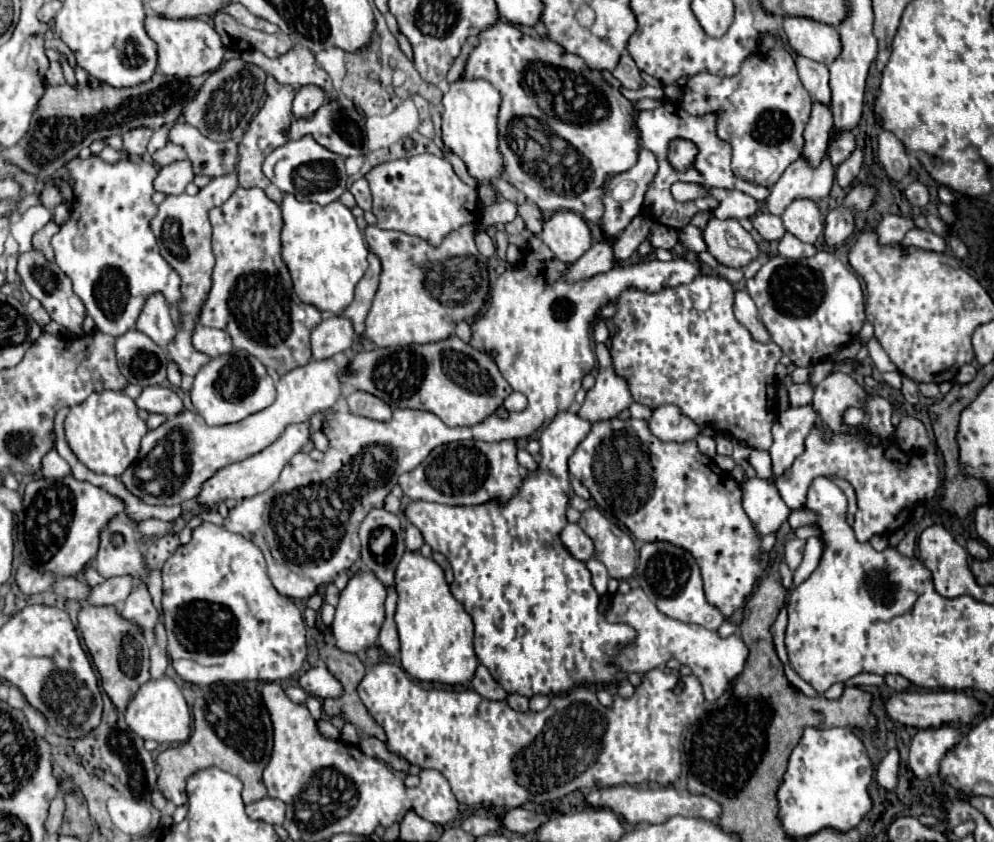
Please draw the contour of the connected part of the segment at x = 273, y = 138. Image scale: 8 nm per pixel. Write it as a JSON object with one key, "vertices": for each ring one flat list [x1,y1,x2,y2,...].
{"vertices":[[267,76,267,80,265,80,265,94,267,94,267,100,265,100,263,108,255,114,255,118,251,120,247,132,243,134,243,140,239,142,239,166,237,166,237,174,239,174,239,186,241,188,257,186,257,188,261,188,267,194,269,200,273,200,275,204,281,204,283,192,277,190,277,188,267,188,267,186,271,186,271,182,263,176,261,164,263,164,267,154,271,154,277,146,283,146,289,140,287,134,289,134,289,124,291,124,291,118,293,118,291,102,295,98,295,88,277,82,273,76]]}

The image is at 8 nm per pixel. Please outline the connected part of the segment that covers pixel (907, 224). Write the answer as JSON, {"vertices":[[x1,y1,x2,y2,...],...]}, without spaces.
{"vertices":[[887,214,879,222,879,226,875,228,875,234,879,238,879,244,897,246,901,242,901,238,905,236,905,232,911,230,911,228,923,228,925,230,927,228,925,216,909,220,909,218,901,218,901,216,895,216,895,214]]}

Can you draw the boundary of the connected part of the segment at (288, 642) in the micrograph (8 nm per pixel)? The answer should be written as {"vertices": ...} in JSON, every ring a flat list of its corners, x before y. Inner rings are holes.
{"vertices":[[211,522,197,526,191,542,165,562,163,620,171,658,231,666,235,680,275,682,293,676,307,656,305,622,293,600,277,594,269,582,265,558,253,542]]}

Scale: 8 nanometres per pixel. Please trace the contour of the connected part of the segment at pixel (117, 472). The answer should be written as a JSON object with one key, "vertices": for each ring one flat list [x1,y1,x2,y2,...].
{"vertices":[[117,390,91,394,85,402,73,406,65,418,65,438,73,454,89,470,109,476,121,476,139,454,139,442,147,434,145,422,137,414,135,402]]}

